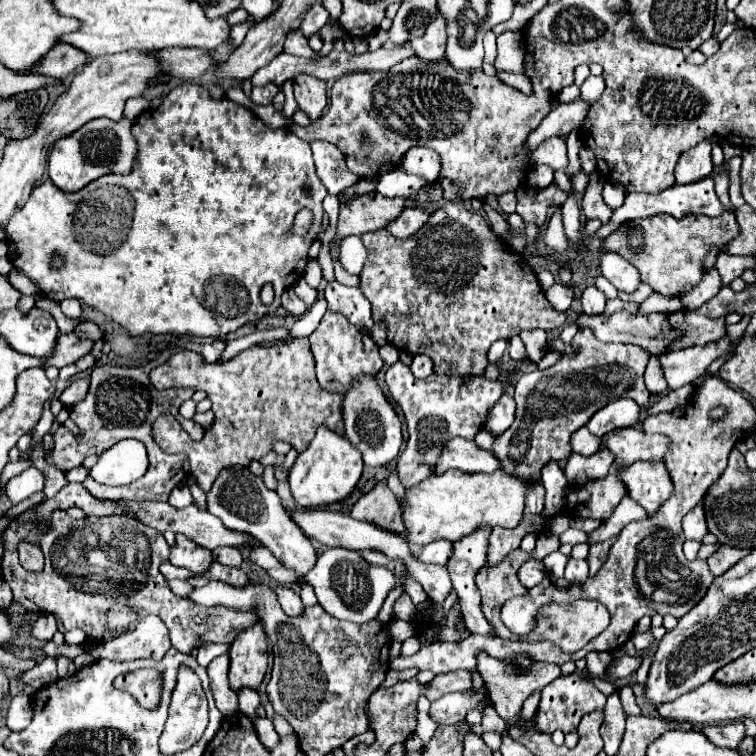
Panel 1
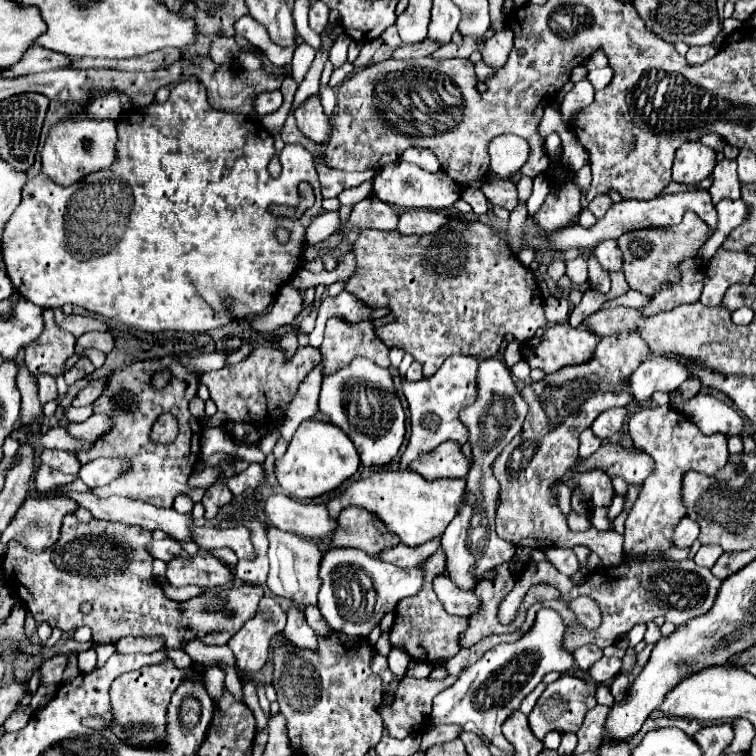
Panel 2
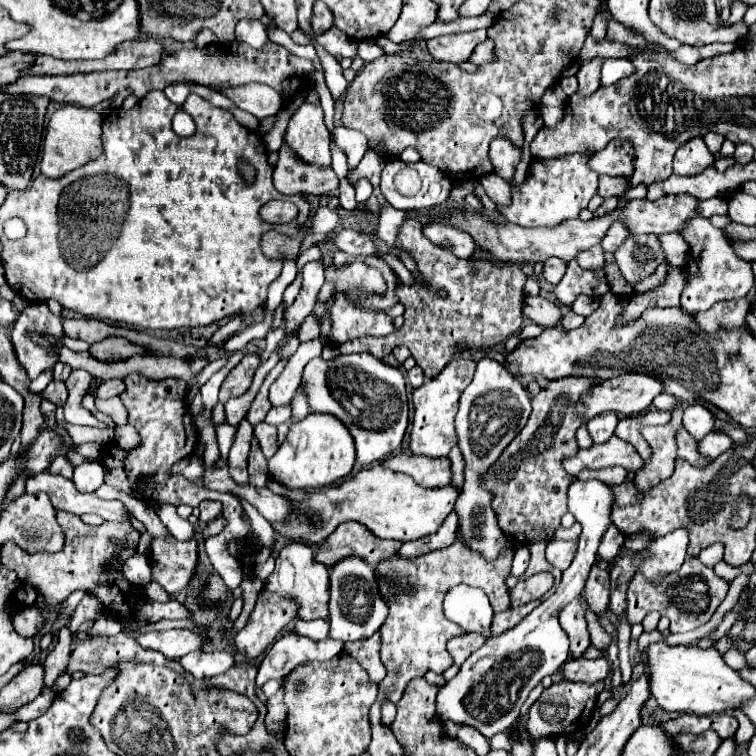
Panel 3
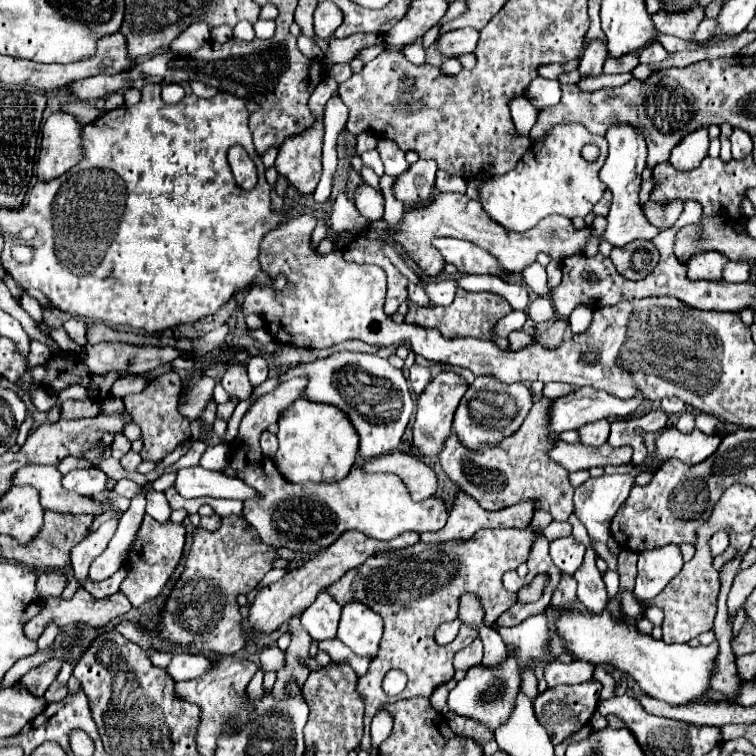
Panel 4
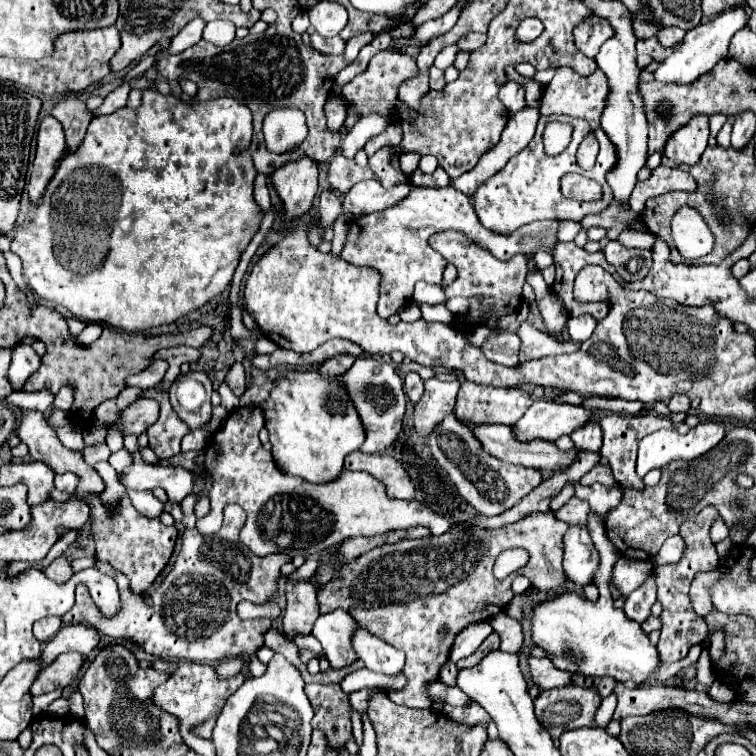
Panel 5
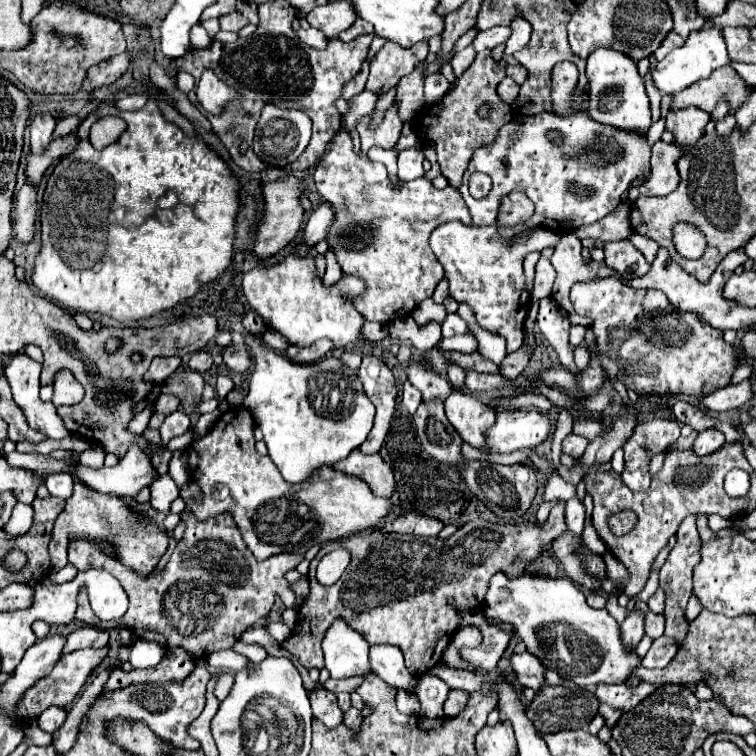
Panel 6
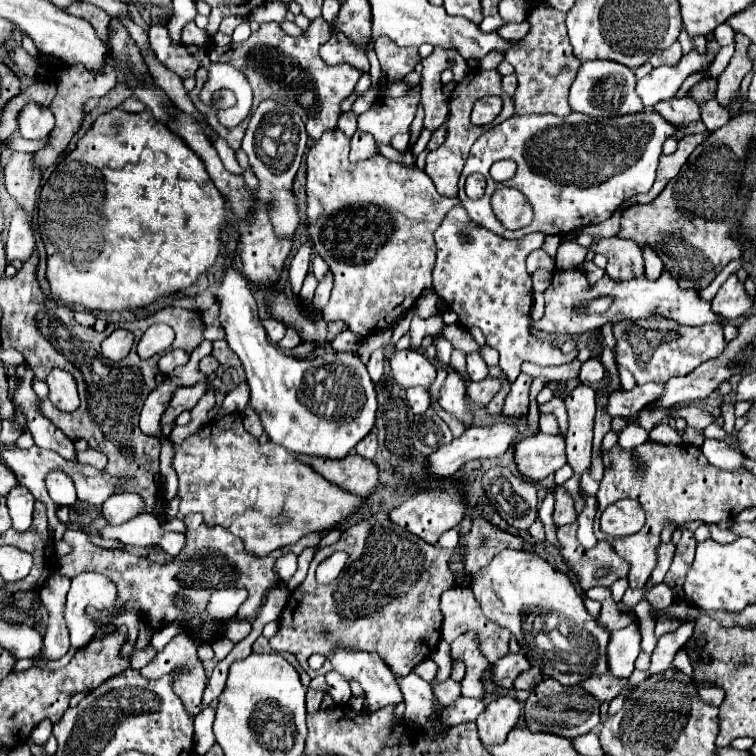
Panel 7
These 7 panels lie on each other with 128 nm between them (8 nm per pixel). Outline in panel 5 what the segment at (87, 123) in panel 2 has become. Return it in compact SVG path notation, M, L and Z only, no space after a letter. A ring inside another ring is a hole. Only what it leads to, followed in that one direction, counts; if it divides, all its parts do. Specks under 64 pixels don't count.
M46 116L40 122L36 158L34 158L34 166L32 166L32 172L28 178L28 186L26 186L32 202L36 202L44 194L44 190L46 190L48 182L52 180L52 176L58 168L58 162L62 160L64 154L66 154L64 128L56 118Z

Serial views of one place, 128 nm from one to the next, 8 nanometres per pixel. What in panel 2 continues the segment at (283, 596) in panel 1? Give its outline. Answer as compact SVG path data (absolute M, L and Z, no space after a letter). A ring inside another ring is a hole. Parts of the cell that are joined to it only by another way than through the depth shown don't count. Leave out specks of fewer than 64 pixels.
M292 604L288 610L286 610L286 616L288 616L288 622L286 622L286 628L284 628L284 638L292 644L296 644L298 648L316 648L316 634L314 630L308 626L306 622L306 616L304 616L304 610L296 604Z

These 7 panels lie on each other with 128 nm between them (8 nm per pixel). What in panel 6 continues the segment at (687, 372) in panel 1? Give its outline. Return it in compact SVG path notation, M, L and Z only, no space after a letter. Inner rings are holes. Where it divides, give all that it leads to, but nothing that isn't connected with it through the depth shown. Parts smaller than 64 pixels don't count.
M516 410L516 412L500 412L496 414L494 428L488 430L488 448L490 452L514 452L518 448L534 448L542 444L552 432L556 424L550 414L542 414L540 410Z

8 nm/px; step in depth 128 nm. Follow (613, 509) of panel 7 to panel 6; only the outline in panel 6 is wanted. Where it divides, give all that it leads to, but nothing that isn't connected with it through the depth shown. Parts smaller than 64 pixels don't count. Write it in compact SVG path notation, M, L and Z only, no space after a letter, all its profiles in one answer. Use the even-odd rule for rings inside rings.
M620 512L616 516L612 516L612 528L630 528L636 522L636 516L632 516L632 512Z

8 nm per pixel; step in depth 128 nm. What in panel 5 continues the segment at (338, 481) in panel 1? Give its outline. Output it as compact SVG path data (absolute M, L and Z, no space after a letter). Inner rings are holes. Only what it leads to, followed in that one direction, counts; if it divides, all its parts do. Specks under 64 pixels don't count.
M290 372L278 376L278 386L262 404L262 410L266 416L266 428L270 432L276 466L290 476L300 476L314 484L328 484L336 480L344 470L344 458L350 452L356 452L364 442L364 428L356 416L356 408L352 408L352 400L348 400L348 394L344 388L340 388L338 378L322 378L316 372Z

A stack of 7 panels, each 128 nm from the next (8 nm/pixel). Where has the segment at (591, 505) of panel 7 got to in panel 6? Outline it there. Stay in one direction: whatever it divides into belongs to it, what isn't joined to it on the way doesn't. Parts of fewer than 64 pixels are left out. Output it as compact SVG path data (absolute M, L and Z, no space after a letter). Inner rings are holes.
M588 520L584 526L584 544L588 544L588 548L594 548L594 552L600 552L600 554L608 552L608 546L600 540L600 536L596 534L596 530L592 528L592 524Z

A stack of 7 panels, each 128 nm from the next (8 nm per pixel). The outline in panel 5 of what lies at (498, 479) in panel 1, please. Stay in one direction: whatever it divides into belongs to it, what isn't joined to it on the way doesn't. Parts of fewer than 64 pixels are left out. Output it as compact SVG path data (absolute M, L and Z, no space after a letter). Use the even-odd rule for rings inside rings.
M336 356L336 358L330 358L330 360L326 360L324 364L320 364L316 372L322 374L322 376L324 376L324 374L326 374L326 376L338 376L340 372L348 370L352 362L354 362L352 356ZM246 406L238 408L228 416L224 426L210 438L210 444L206 448L206 470L210 470L214 484L210 490L210 502L212 508L210 512L196 522L198 532L202 534L214 534L220 530L220 512L224 510L226 504L234 502L240 504L246 510L246 526L240 534L240 540L252 548L254 554L266 556L272 552L284 552L286 556L322 556L324 552L332 550L332 546L338 546L346 538L354 536L376 536L376 534L386 534L392 530L406 530L410 526L426 526L430 528L432 536L440 536L448 532L450 524L440 516L438 512L430 510L428 506L420 504L418 500L398 500L390 498L386 492L386 486L376 480L372 474L366 472L352 472L344 470L340 478L328 484L312 484L302 478L288 476L280 472L272 460L272 454L262 448L262 442L258 438L258 432L264 428L264 412L260 406ZM214 448L220 448L222 454L214 456Z

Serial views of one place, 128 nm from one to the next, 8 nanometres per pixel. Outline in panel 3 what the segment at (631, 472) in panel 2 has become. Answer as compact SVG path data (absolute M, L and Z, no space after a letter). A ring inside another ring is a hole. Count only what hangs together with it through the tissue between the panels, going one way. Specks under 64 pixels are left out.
M612 436L604 444L594 444L588 450L580 450L576 456L564 460L564 470L574 478L586 468L598 470L598 468L612 468L612 466L622 466L630 472L638 472L644 468L644 460L632 448L632 444L620 440L618 436Z

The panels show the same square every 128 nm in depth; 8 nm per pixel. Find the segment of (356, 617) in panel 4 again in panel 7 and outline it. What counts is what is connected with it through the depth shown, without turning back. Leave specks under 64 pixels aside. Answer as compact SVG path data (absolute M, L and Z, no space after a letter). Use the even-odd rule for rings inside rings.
M410 672L408 676L396 676L396 682L406 700L404 722L414 728L426 726L428 716L432 714L432 704L436 704L436 708L442 708L432 692L432 686L426 680L420 680L420 676L414 672Z

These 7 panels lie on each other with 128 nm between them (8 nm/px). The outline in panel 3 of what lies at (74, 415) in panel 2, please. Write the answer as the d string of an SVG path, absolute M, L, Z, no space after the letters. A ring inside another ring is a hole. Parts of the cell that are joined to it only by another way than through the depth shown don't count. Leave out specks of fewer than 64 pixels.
M118 396L108 398L108 400L96 398L96 410L108 414L114 420L114 423L119 426L127 424L128 413L126 408L124 408L124 404L122 404L122 400Z

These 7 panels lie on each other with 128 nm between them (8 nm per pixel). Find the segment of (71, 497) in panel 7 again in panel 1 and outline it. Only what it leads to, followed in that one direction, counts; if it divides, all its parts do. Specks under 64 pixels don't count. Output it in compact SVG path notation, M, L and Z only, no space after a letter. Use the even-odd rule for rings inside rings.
M120 440L106 450L98 464L90 468L90 476L102 484L128 486L148 470L146 446L140 440Z

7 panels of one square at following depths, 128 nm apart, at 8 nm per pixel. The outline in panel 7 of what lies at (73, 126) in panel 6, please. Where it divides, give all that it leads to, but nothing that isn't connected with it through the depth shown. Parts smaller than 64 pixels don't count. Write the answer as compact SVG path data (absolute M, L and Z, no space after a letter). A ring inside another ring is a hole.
M16 136L14 140L8 140L8 142L2 146L2 150L12 148L12 150L18 150L18 152L38 152L38 150L44 148L44 144L48 144L48 138L34 142L34 140L24 140L22 136Z

